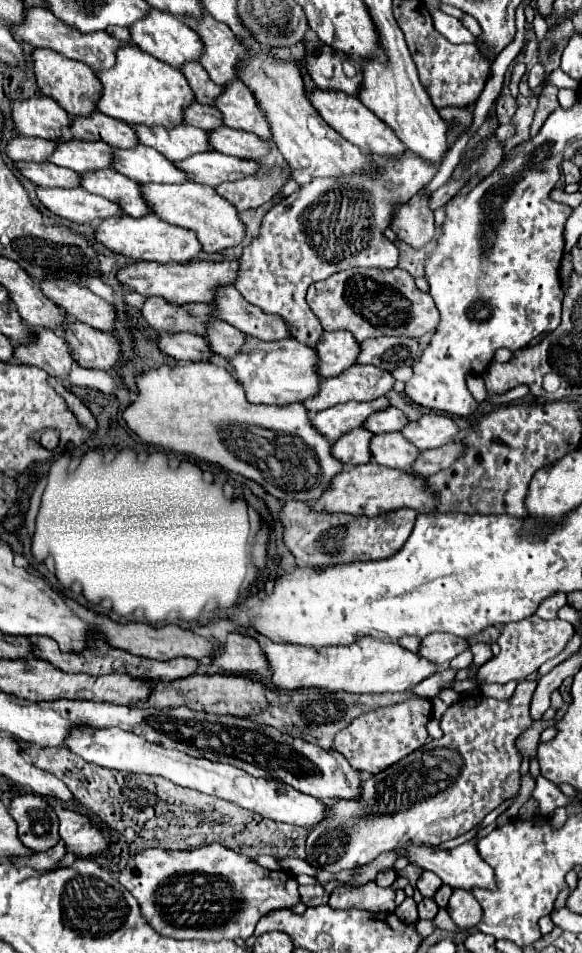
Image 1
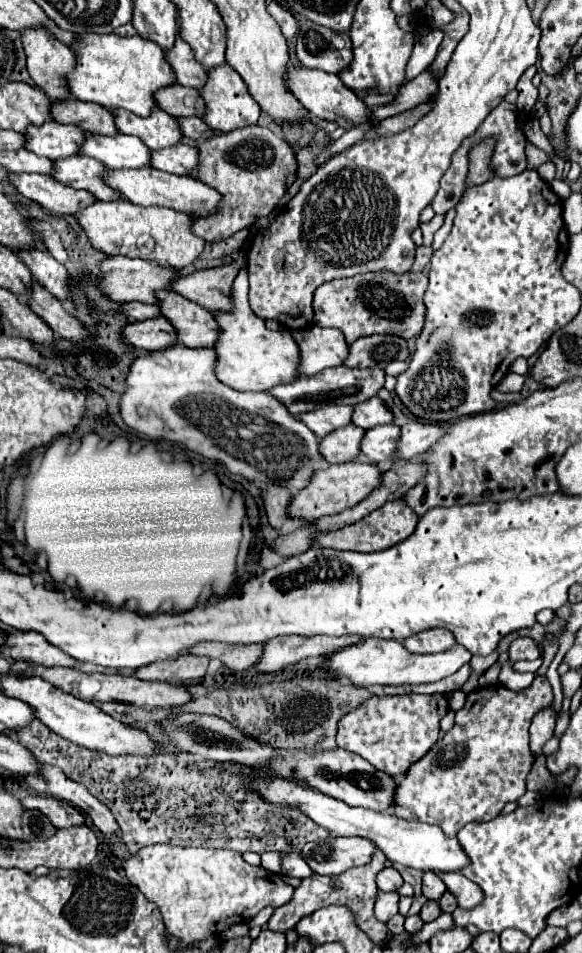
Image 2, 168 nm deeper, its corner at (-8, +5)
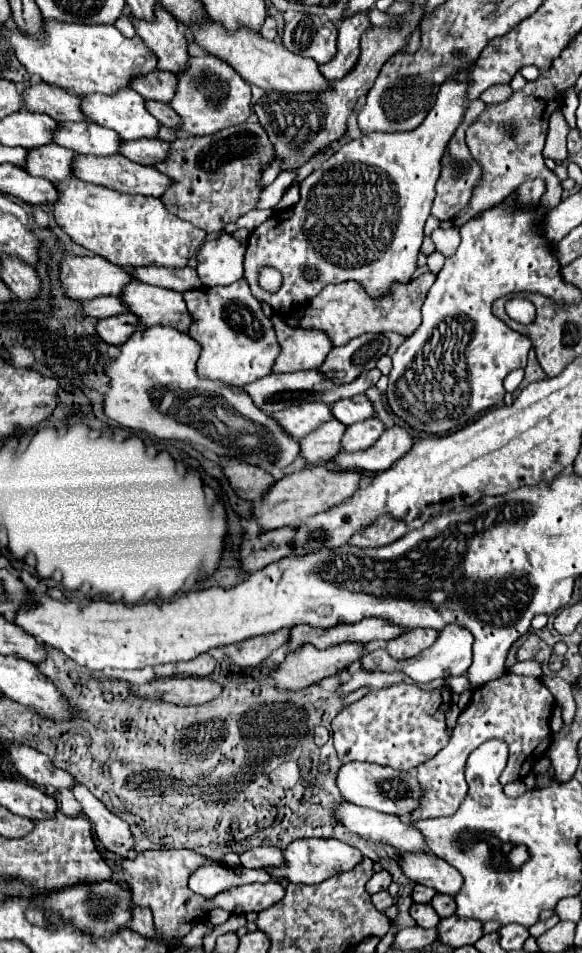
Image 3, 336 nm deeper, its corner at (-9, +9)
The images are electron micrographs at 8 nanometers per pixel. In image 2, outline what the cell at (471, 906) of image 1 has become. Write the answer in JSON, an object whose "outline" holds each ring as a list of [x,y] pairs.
{"outline":[[[446,872],[446,874],[440,874],[440,878],[446,882],[448,890],[456,896],[460,908],[470,910],[470,908],[476,908],[478,904],[482,904],[480,888],[466,876],[462,876],[460,872]]]}

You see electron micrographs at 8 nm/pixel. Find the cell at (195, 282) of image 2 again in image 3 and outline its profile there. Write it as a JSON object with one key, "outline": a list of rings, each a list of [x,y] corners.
{"outline":[[[147,266],[147,268],[135,268],[129,274],[139,282],[169,288],[169,290],[175,290],[175,292],[181,292],[181,294],[201,286],[199,276],[197,276],[195,268],[191,268],[191,266],[185,266],[185,268]]]}

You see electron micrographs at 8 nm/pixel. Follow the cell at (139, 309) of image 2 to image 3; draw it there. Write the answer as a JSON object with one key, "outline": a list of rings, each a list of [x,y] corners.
{"outline":[[[103,296],[103,298],[89,300],[89,302],[81,302],[81,308],[83,308],[85,316],[91,316],[95,320],[115,316],[119,312],[127,312],[127,308],[121,304],[121,300],[117,296]]]}

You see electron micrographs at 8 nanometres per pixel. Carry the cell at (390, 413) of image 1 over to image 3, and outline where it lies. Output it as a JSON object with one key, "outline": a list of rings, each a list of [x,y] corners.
{"outline":[[[365,394],[347,398],[347,400],[339,400],[331,406],[331,414],[345,426],[351,426],[355,422],[363,422],[367,418],[373,416],[373,406],[367,400]]]}

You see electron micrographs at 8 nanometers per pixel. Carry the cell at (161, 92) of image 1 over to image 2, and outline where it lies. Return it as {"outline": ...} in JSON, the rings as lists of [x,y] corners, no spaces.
{"outline":[[[80,34],[76,56],[76,70],[68,76],[74,98],[100,104],[106,110],[124,108],[138,116],[148,116],[158,106],[154,92],[176,84],[174,70],[170,68],[164,50],[138,34],[134,38],[120,38],[116,34]]]}

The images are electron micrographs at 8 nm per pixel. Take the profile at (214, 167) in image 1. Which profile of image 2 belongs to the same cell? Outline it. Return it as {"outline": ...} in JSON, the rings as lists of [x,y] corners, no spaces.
{"outline":[[[178,144],[172,148],[162,148],[152,152],[152,168],[164,170],[170,174],[180,174],[180,176],[190,176],[194,168],[200,164],[198,148],[188,146],[188,144]]]}

